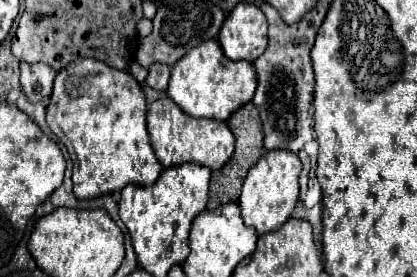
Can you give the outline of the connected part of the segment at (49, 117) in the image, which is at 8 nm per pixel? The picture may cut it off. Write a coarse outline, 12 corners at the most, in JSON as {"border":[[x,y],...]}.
{"border":[[78,60],[54,80],[46,122],[80,200],[152,186],[162,172],[144,90]]}

